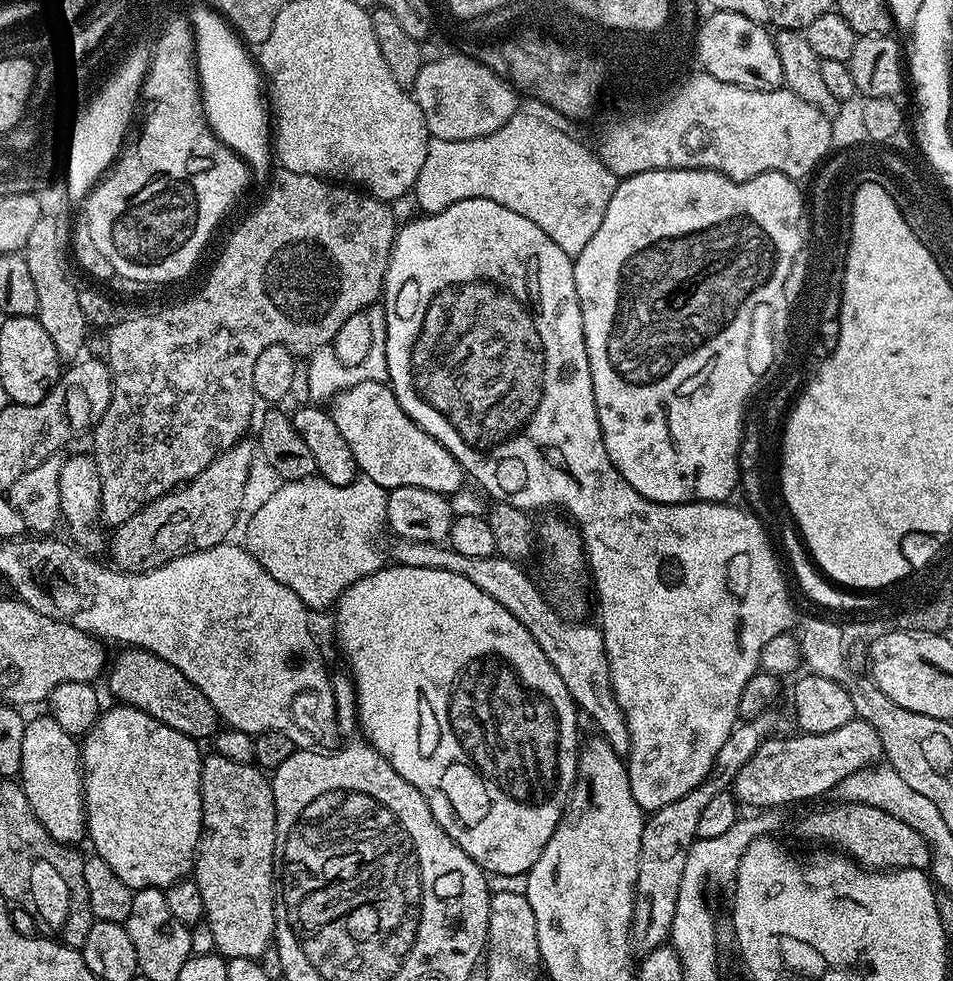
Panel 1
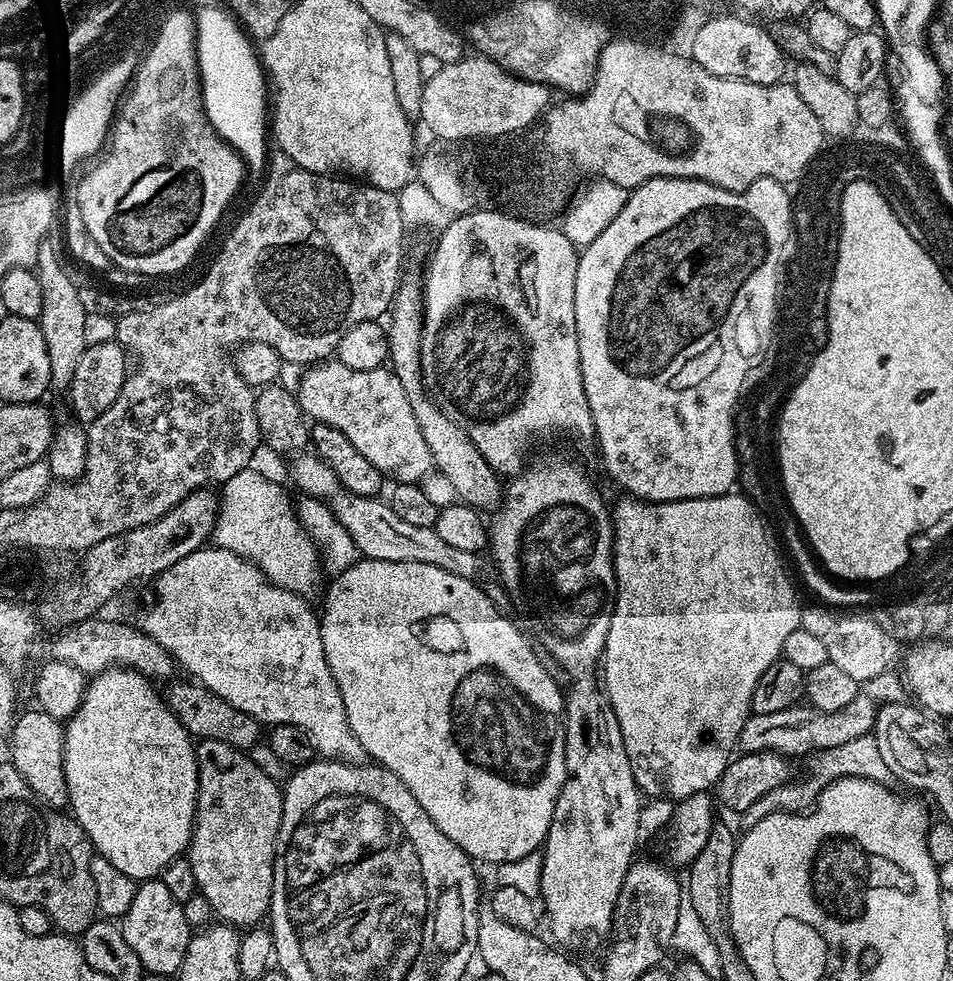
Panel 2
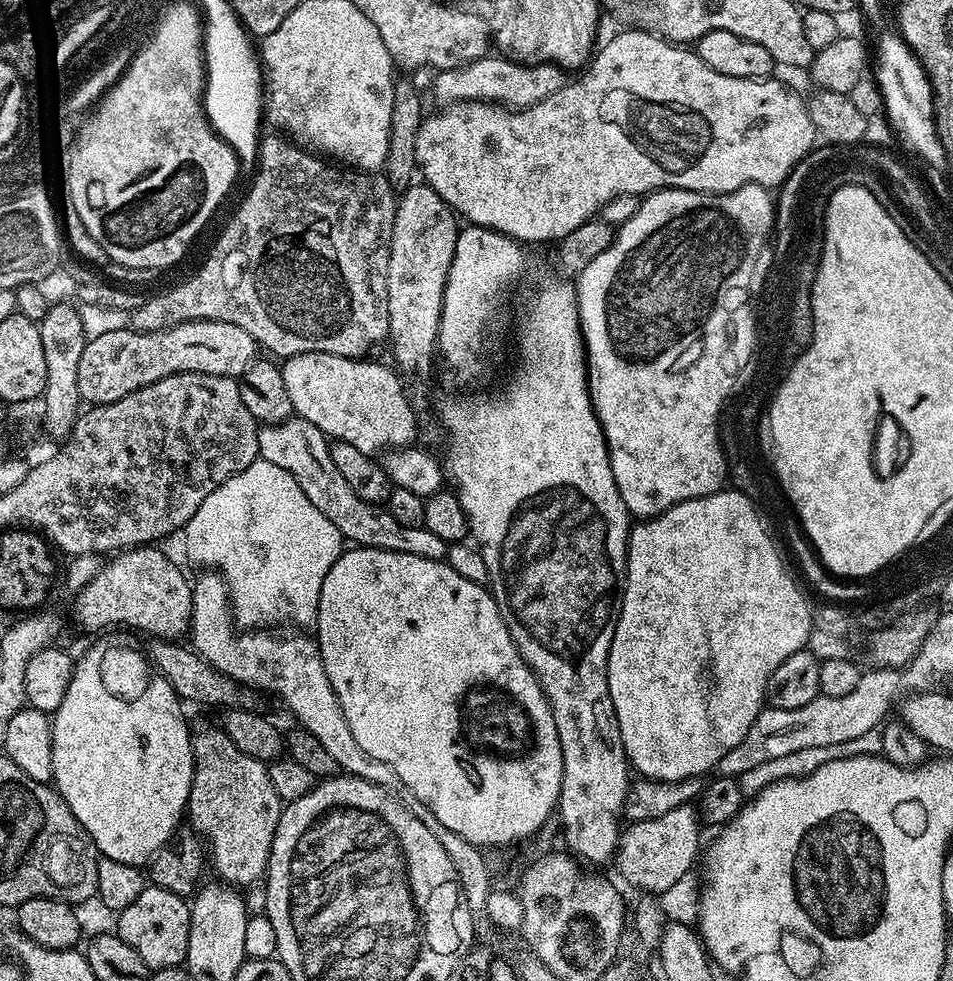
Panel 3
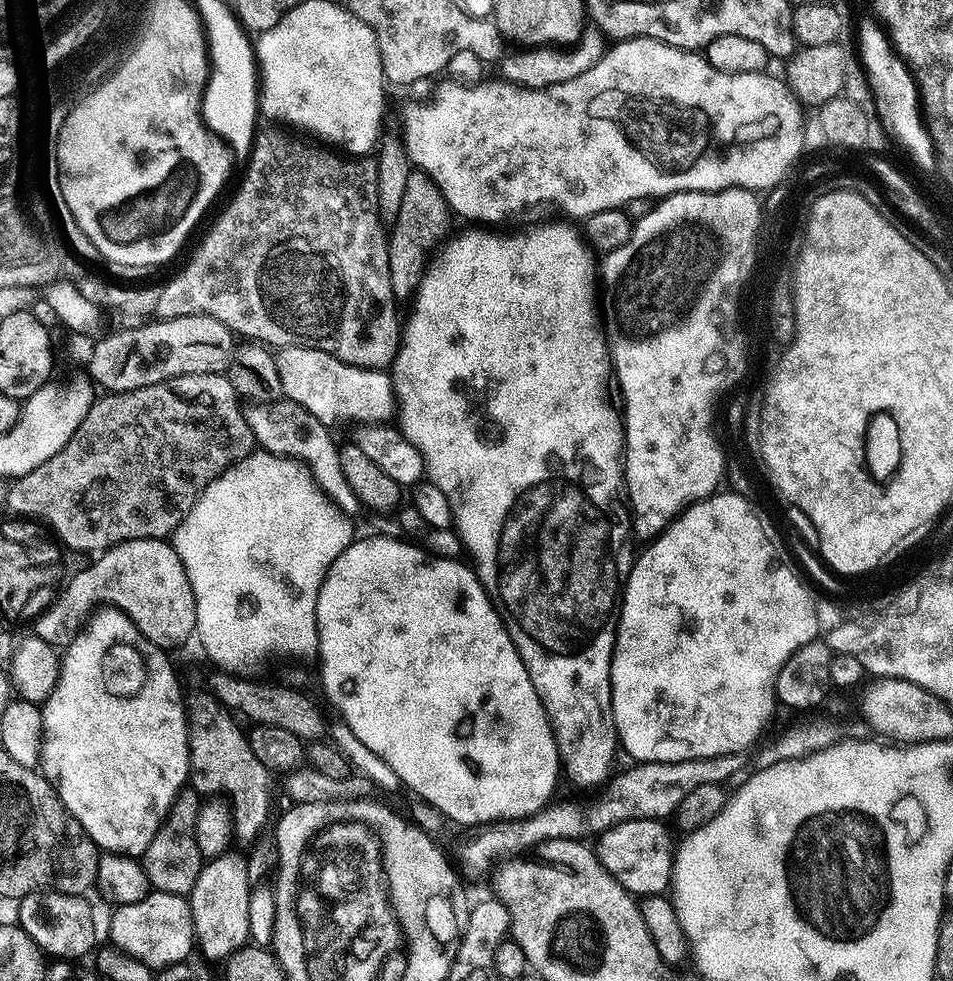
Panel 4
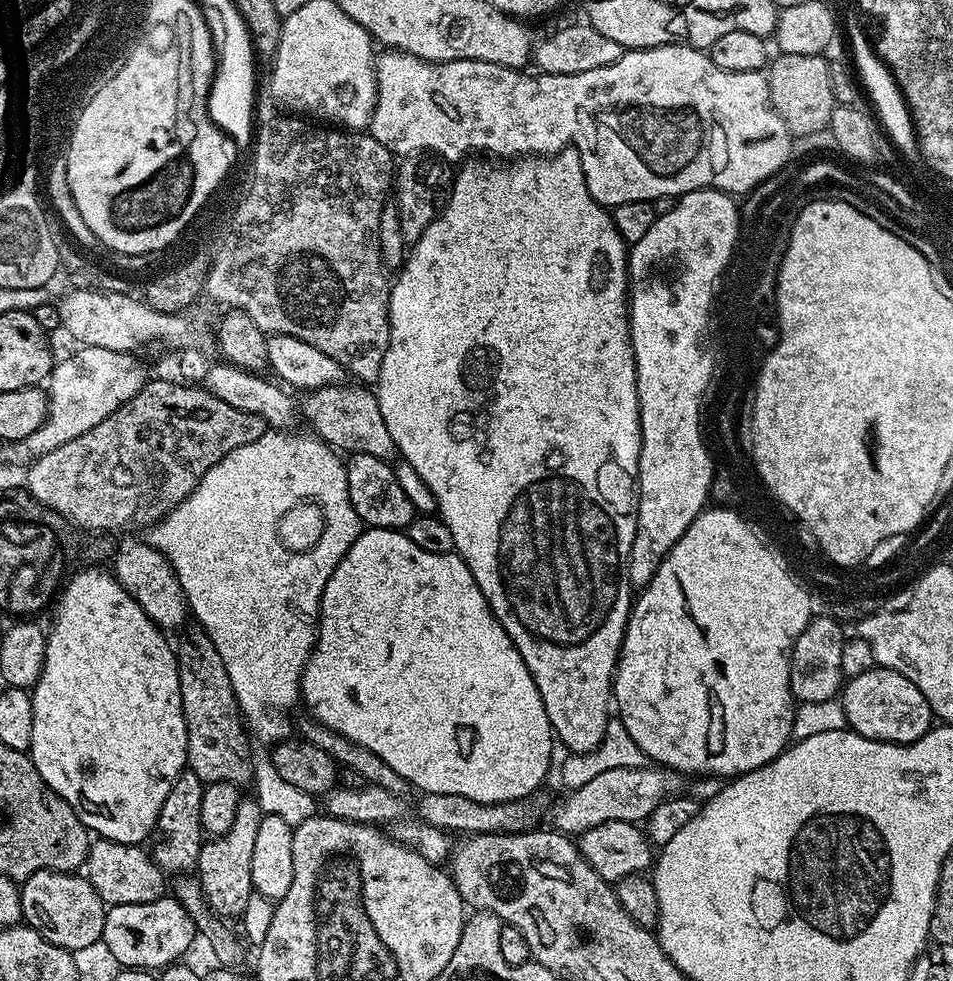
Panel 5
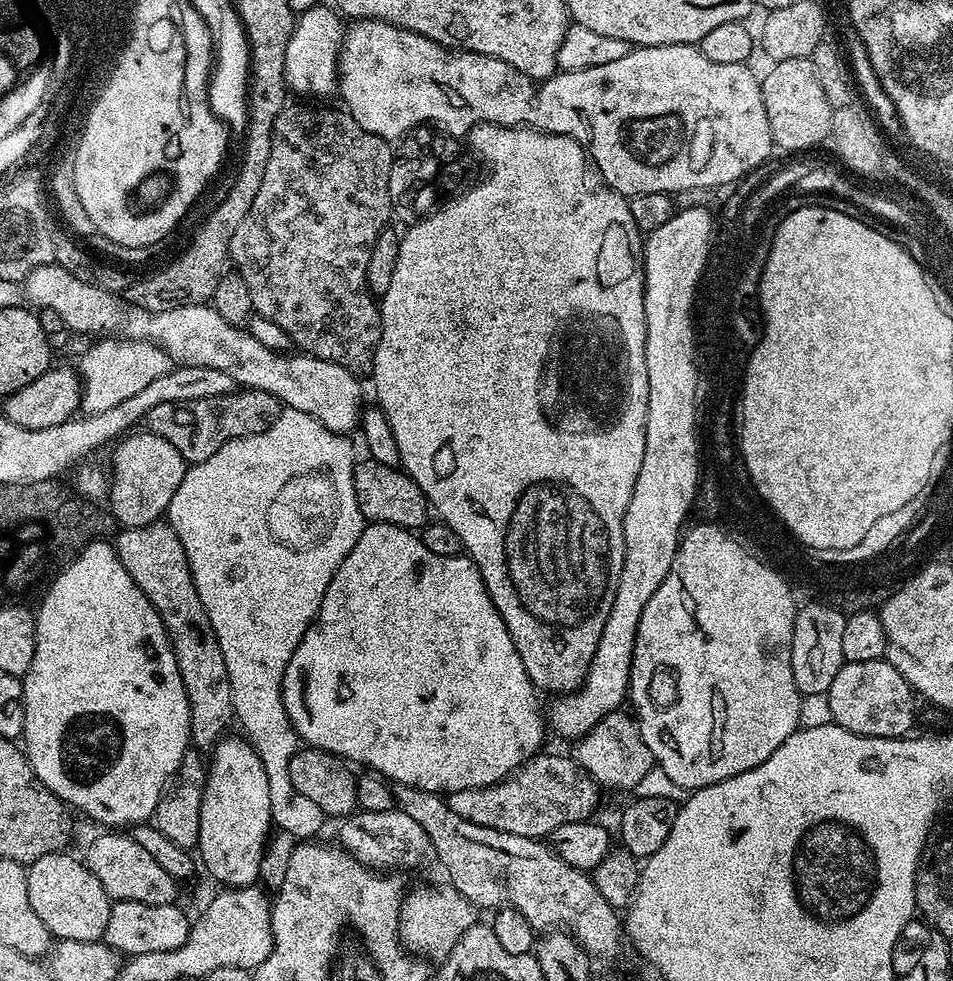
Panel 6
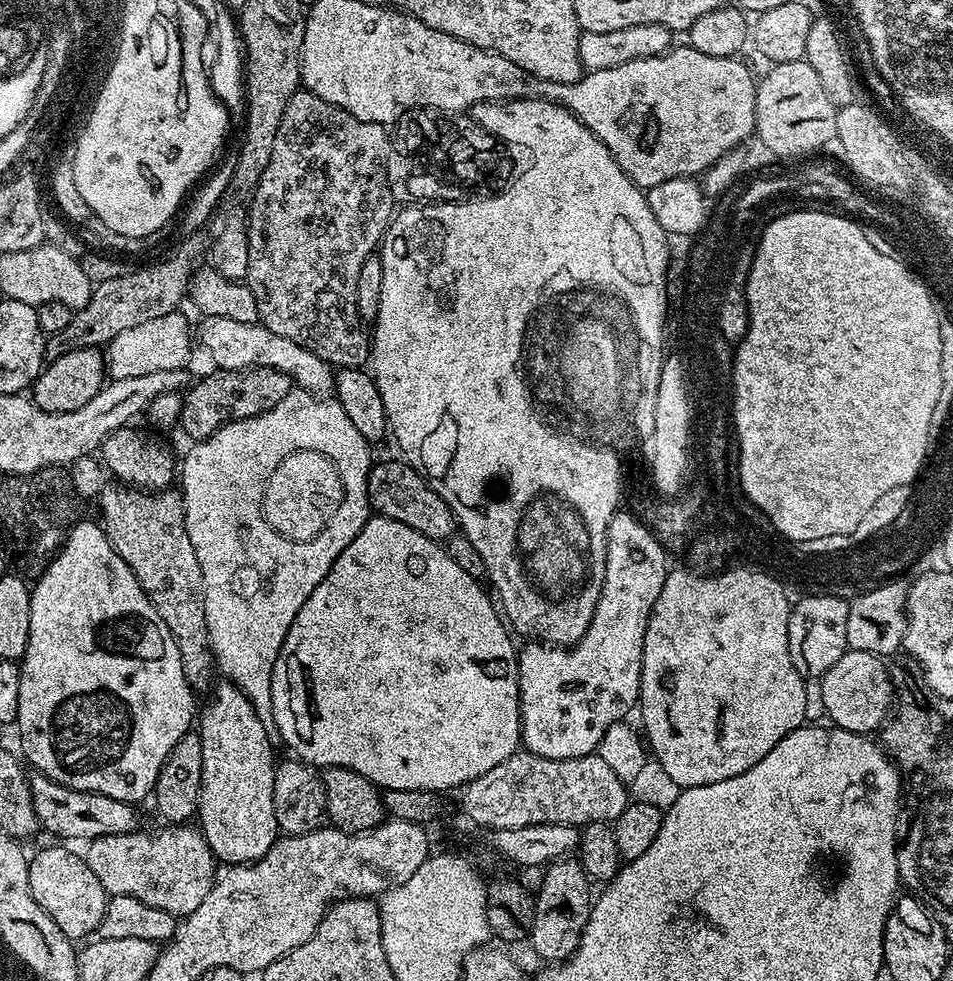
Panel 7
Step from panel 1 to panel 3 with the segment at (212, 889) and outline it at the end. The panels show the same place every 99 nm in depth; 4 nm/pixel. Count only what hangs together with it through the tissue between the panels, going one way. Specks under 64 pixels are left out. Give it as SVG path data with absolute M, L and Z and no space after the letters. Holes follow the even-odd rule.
M223 727L200 728L191 733L192 738L192 785L188 795L186 820L193 832L201 837L210 857L210 868L217 872L219 879L229 886L252 884L263 881L268 870L270 858L270 842L274 842L274 830L278 826L278 818L282 801L278 798L278 790L274 790L274 782L270 782L268 764L263 760L250 758L250 754L242 754L234 742L225 734Z

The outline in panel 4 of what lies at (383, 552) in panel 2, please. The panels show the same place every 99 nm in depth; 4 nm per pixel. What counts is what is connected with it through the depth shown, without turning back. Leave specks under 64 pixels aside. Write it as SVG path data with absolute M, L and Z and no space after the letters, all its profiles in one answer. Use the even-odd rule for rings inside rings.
M287 398L271 402L248 402L243 405L244 417L250 430L256 436L257 445L265 452L273 452L275 456L290 456L311 468L317 484L335 500L344 512L357 511L358 505L354 490L350 490L350 482L346 482L346 474L342 474L340 448L332 441L329 425L324 424L310 410L298 406Z

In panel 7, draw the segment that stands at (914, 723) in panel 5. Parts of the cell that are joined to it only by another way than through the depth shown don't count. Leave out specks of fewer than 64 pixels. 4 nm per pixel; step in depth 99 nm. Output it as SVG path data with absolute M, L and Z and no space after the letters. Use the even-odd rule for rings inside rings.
M849 650L819 677L825 703L824 715L835 727L857 734L872 734L889 719L892 680L880 660L883 659L875 652Z

